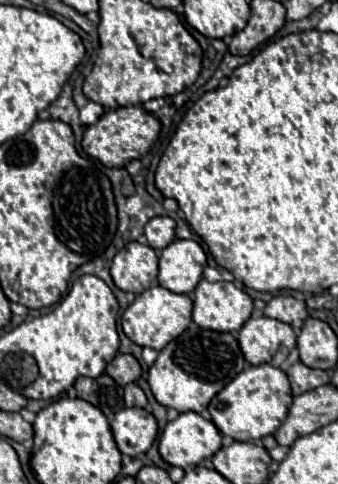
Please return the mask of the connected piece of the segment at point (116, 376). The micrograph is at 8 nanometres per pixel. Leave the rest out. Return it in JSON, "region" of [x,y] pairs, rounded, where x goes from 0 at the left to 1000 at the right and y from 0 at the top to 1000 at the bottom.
{"region":[[[346,731],[328,752],[317,752],[311,773],[328,777],[352,798],[376,798],[417,777],[417,756],[388,731]]]}

